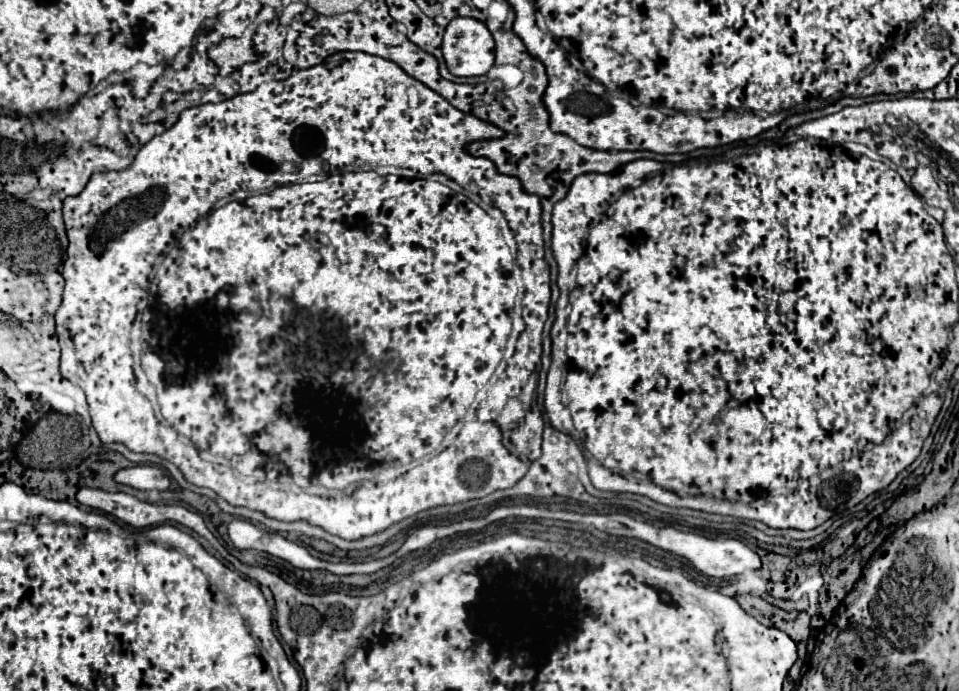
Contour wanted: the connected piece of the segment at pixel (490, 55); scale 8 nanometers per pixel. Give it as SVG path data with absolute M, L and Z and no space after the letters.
M454 18L442 38L442 54L454 76L482 76L494 66L494 40L474 18Z

